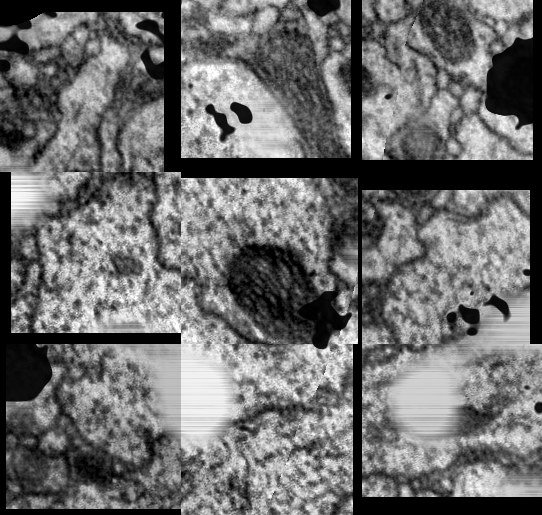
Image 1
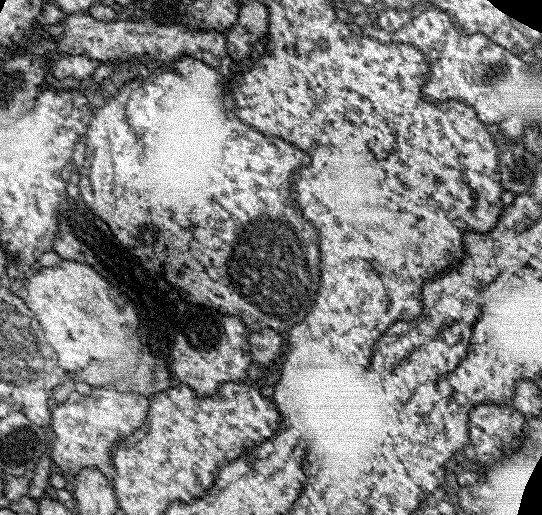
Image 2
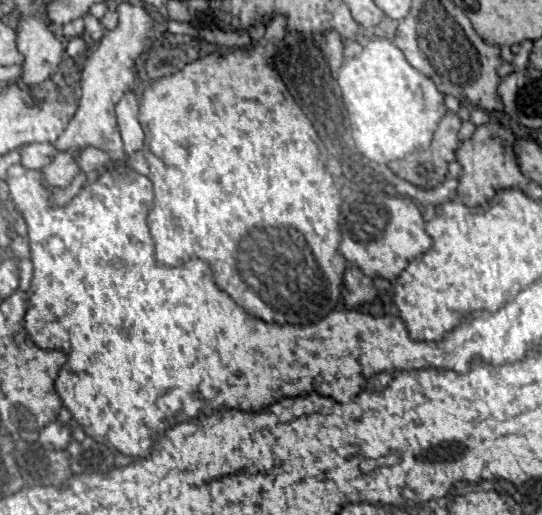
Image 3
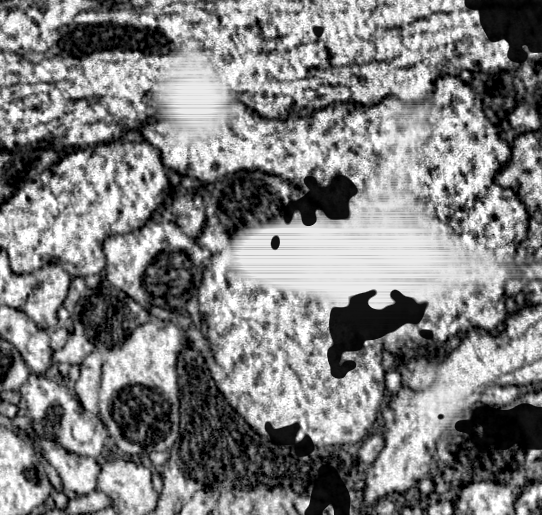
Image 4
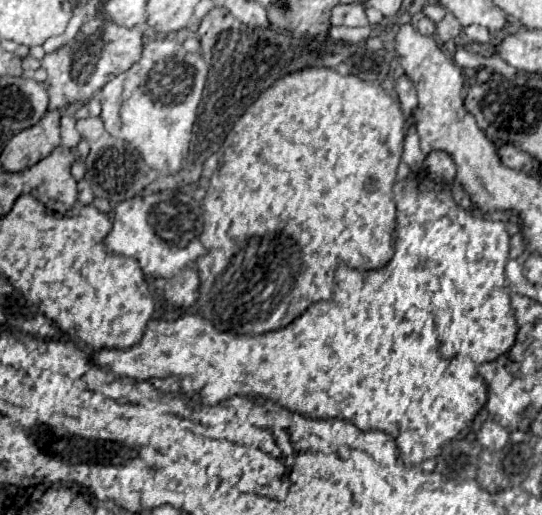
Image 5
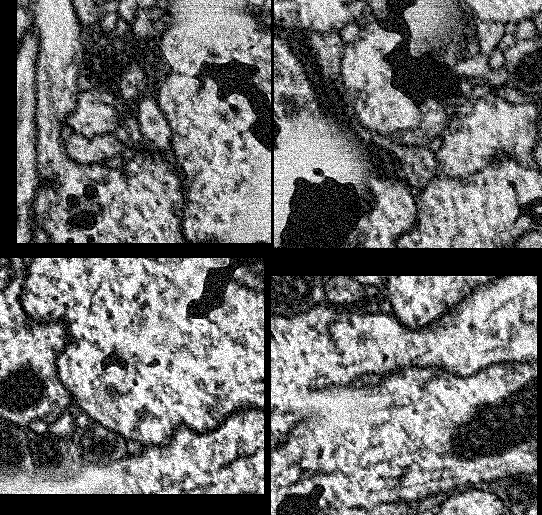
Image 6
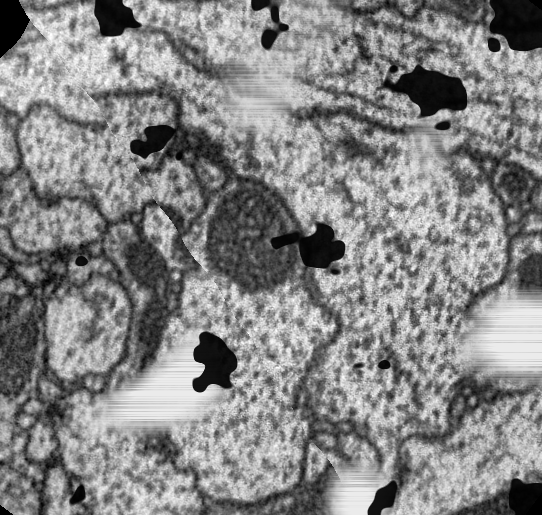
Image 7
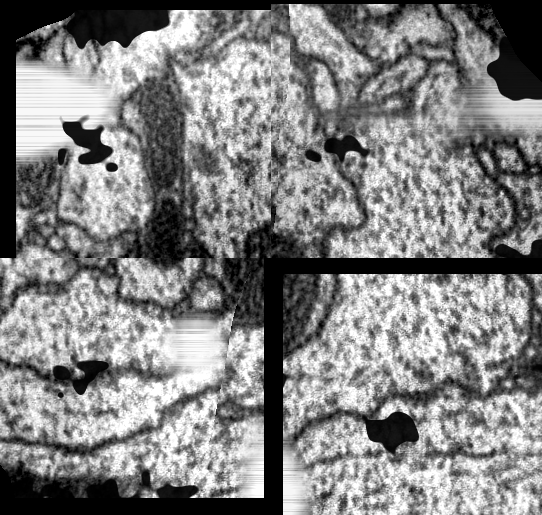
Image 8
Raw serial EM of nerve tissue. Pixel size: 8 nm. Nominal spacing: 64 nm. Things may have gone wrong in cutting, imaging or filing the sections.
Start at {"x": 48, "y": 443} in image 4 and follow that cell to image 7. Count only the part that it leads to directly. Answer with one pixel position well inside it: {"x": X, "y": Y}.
{"x": 41, "y": 449}

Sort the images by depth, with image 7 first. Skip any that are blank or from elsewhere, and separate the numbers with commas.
7, 6, 2, 8, 3, 1, 5, 4

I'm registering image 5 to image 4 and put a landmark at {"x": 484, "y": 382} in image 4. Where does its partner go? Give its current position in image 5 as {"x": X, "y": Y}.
{"x": 501, "y": 170}

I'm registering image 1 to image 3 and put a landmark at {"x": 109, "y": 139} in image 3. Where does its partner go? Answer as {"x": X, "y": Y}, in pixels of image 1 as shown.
{"x": 88, "y": 163}

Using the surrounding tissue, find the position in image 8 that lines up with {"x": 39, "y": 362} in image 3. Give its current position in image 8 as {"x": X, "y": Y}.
{"x": 521, "y": 245}

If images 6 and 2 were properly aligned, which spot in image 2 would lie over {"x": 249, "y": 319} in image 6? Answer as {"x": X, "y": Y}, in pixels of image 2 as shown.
{"x": 344, "y": 262}

